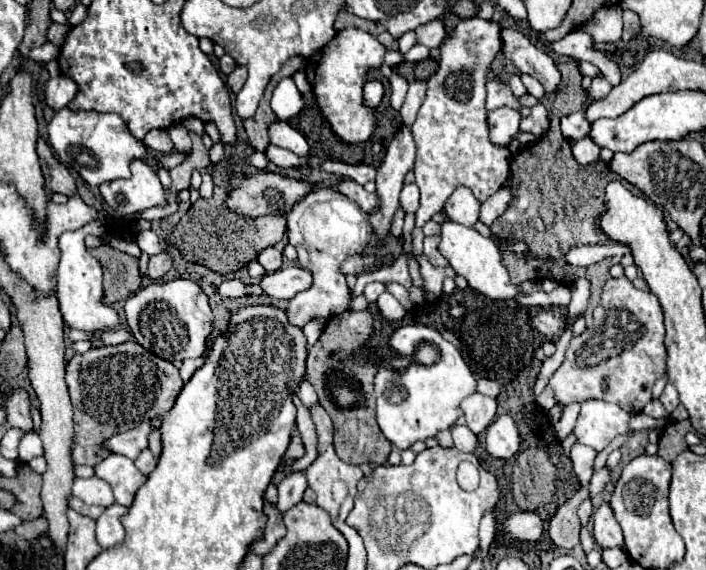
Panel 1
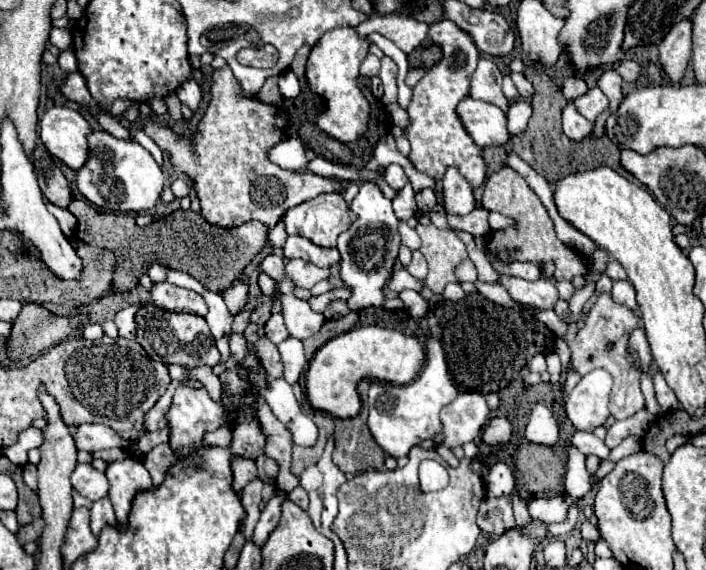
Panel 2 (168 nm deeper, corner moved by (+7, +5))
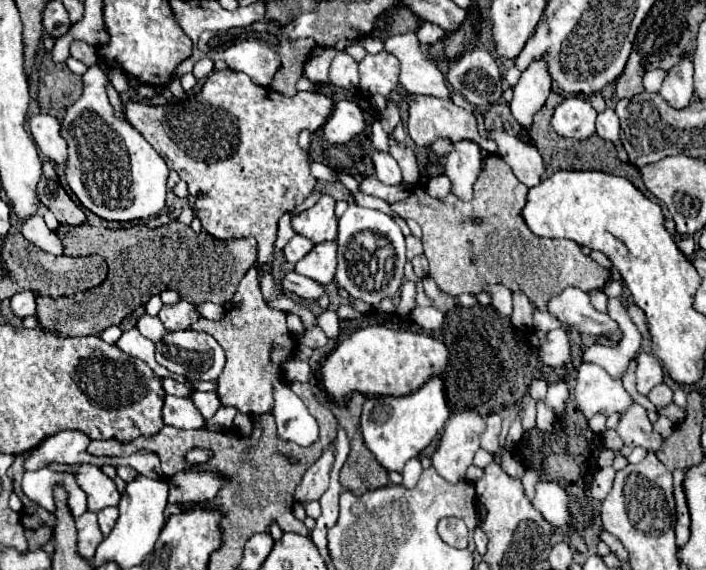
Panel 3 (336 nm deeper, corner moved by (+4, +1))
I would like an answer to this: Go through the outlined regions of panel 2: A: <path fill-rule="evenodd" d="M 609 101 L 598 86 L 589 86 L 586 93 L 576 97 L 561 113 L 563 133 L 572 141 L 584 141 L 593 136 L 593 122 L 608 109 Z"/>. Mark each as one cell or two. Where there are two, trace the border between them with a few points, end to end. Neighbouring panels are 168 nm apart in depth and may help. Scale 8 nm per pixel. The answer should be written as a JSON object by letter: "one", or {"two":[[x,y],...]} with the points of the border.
{"A":{"two":[[573,102],[572,104],[592,122]]}}

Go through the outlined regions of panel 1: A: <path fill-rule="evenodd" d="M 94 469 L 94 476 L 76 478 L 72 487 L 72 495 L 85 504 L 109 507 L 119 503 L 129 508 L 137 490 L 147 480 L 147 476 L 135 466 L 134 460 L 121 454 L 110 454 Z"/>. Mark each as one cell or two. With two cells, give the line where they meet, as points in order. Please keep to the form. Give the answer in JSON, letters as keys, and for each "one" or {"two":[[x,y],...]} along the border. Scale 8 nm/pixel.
{"A":{"two":[[94,476],[96,475],[104,479],[110,485],[115,502]]}}

